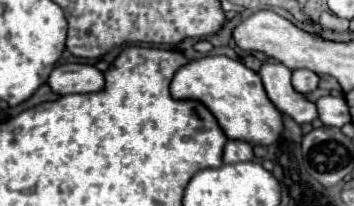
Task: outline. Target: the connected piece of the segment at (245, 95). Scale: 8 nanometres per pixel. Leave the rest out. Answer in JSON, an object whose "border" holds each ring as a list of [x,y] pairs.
{"border":[[[208,55],[182,65],[170,83],[170,95],[180,101],[200,101],[216,117],[228,139],[240,139],[252,145],[272,145],[282,131],[282,113],[266,97],[258,73],[226,55]]]}

